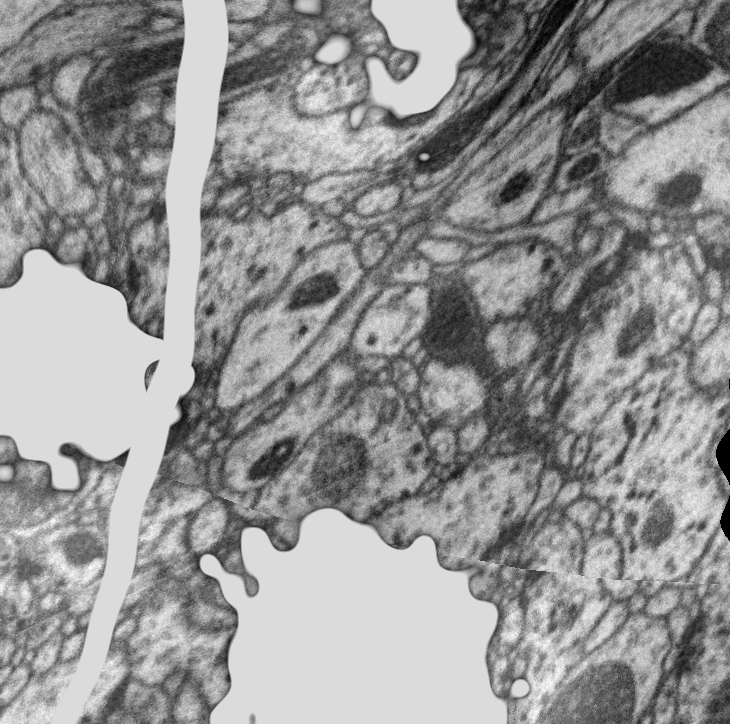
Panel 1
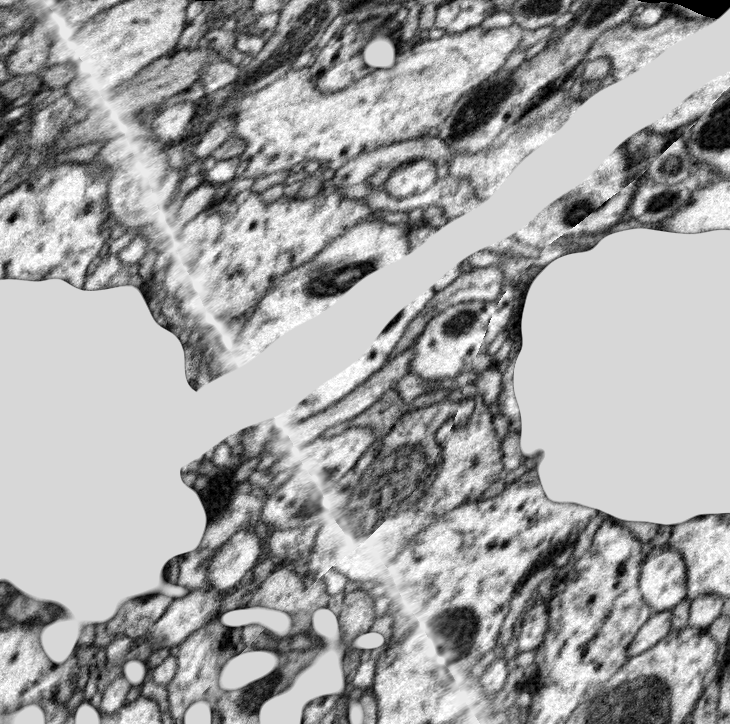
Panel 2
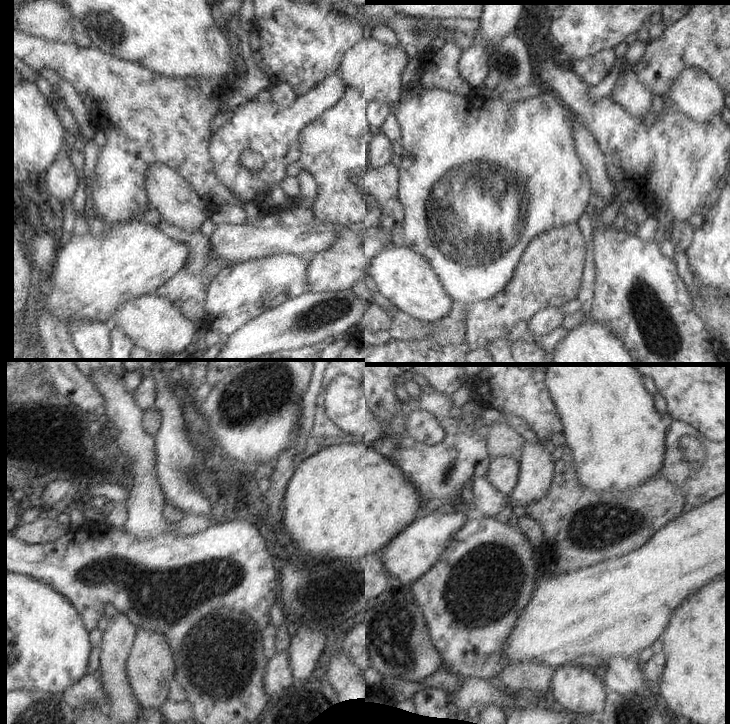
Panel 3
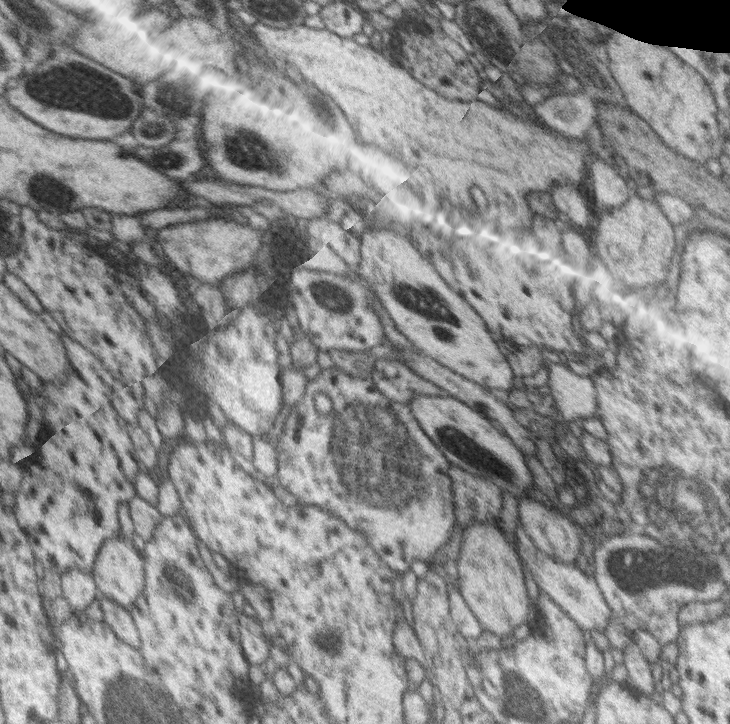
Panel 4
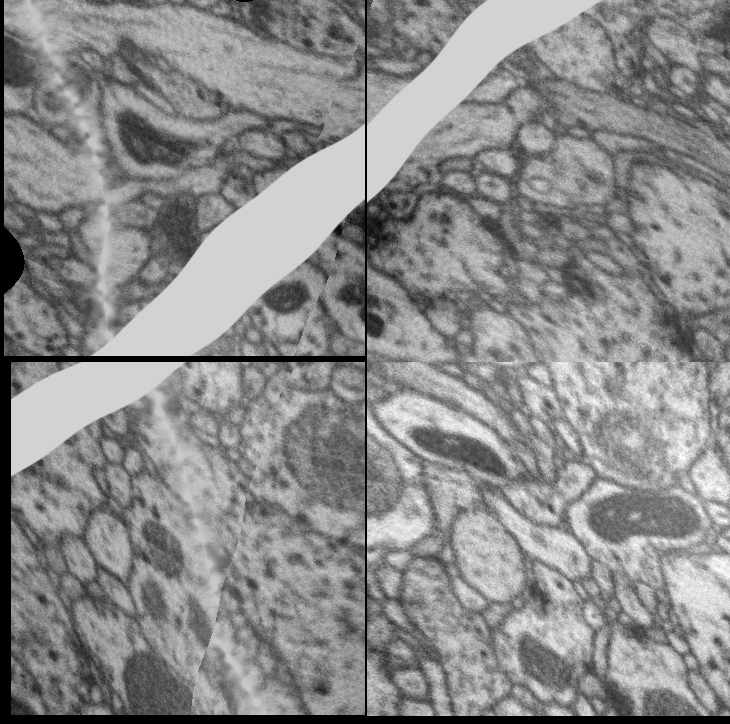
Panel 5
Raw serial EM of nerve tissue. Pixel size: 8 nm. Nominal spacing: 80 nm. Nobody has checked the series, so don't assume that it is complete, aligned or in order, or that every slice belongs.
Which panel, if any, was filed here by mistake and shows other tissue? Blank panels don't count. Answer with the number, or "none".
3

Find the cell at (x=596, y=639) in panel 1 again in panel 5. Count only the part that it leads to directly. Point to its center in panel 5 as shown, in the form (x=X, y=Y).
(x=114, y=590)

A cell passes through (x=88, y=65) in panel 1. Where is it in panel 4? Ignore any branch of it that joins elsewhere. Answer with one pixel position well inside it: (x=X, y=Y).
(x=605, y=186)

